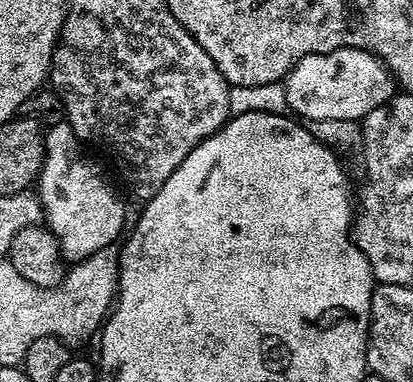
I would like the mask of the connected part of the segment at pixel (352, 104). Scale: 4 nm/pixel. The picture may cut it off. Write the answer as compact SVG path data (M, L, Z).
M337 49L300 59L286 74L284 88L289 112L303 122L361 122L362 118L376 111L376 107L395 96L396 82L375 53L363 49Z

